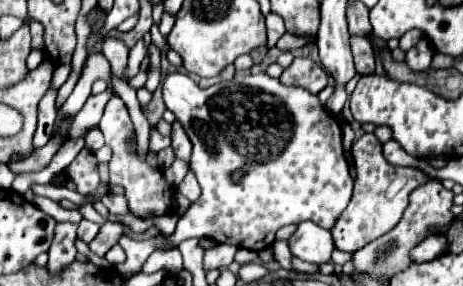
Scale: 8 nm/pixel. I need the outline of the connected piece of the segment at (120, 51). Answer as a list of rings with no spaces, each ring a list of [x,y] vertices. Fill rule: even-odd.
[[[105,39],[103,41],[103,55],[107,57],[113,73],[121,79],[121,75],[127,67],[127,55],[129,55],[123,41],[121,39]]]

